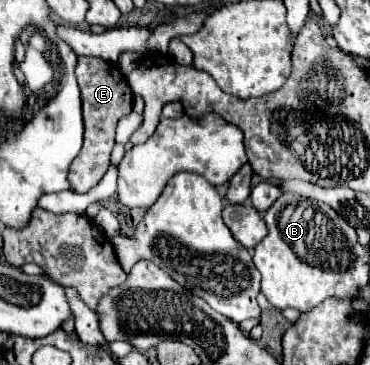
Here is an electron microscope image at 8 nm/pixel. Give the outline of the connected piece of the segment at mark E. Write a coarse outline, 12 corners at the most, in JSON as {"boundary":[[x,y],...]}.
{"boundary":[[78,57],[84,145],[68,179],[90,191],[108,171],[132,91],[114,63]]}

